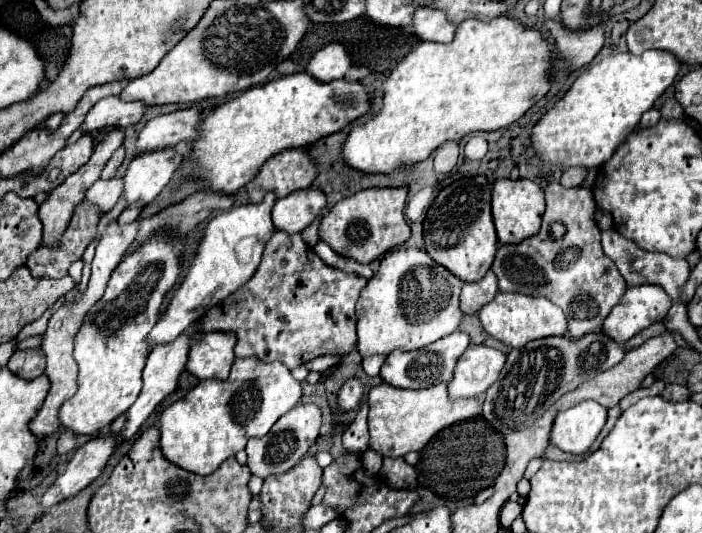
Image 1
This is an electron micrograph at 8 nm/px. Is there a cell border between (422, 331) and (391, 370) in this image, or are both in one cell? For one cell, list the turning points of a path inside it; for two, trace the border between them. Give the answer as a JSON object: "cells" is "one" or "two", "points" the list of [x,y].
{"cells":"two","points":[[386,356],[395,350],[413,351],[424,348],[426,345],[431,345],[442,339],[442,337],[459,330]]}

